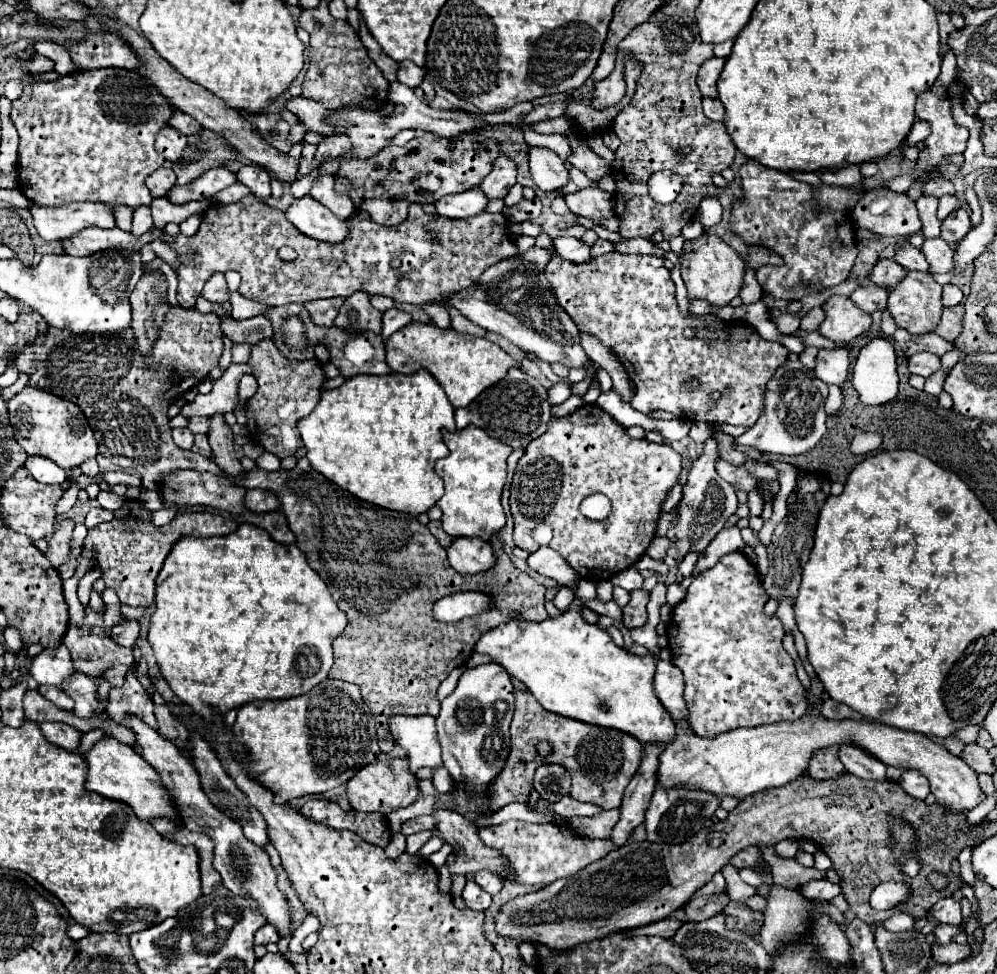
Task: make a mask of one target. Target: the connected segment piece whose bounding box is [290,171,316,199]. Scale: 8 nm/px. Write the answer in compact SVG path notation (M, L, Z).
M312 171L310 175L298 179L298 183L294 183L294 187L290 187L290 195L292 195L292 199L300 199L300 197L304 197L304 195L310 191L310 183L312 183L314 177L316 177L316 171Z

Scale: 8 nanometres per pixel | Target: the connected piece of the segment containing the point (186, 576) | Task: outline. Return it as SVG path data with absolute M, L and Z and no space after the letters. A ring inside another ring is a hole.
M244 523L226 537L210 537L210 539L186 537L174 545L156 579L156 599L154 599L154 613L150 615L148 643L152 645L160 673L168 681L174 695L184 705L192 707L194 713L200 715L204 721L210 721L214 715L226 715L230 709L238 709L256 699L292 699L308 693L314 685L326 679L332 667L332 641L344 631L344 627L346 627L346 613L336 605L326 583L306 563L302 551L296 545L280 545L272 541L260 527Z

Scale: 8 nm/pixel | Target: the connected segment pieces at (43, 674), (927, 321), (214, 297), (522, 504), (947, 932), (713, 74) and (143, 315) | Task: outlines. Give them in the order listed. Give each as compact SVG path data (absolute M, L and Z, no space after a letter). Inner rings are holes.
M64 645L54 649L44 649L40 655L32 659L30 675L38 683L48 683L54 687L60 687L62 681L66 681L74 673L74 667L70 667L70 653Z
M908 271L906 279L902 283L898 283L892 291L890 291L890 299L888 299L888 313L892 315L896 327L906 329L912 335L926 335L932 333L938 323L940 323L940 315L942 315L942 285L936 283L932 279L930 273L920 273L920 271Z
M214 275L214 279L210 279L202 291L202 297L206 301L212 301L212 303L226 303L230 301L230 295L228 295L228 285L226 285L226 279L224 275Z
M584 405L568 417L550 419L546 433L534 439L534 443L528 443L512 479L510 507L514 517L514 543L528 553L538 551L540 545L532 539L532 529L536 523L548 523L554 527L550 547L558 551L582 579L594 583L608 581L616 573L632 567L646 553L658 525L662 501L666 499L666 493L678 483L680 471L682 457L670 445L632 439L626 435L626 429L620 423L616 423L598 407ZM592 493L604 493L612 503L612 513L604 521L590 521L578 509L580 501Z
M938 925L938 927L934 929L934 937L936 937L936 941L938 941L940 945L952 943L952 937L954 937L954 935L960 935L960 933L962 933L960 927L942 927L942 925Z
M712 57L708 59L702 67L700 67L700 73L698 73L698 87L702 91L704 97L716 97L718 91L716 91L716 81L720 77L720 71L724 67L726 59L720 59L720 57Z
M162 271L142 275L130 293L132 305L132 331L144 355L150 353L150 347L158 335L158 327L168 311L166 305L168 281Z

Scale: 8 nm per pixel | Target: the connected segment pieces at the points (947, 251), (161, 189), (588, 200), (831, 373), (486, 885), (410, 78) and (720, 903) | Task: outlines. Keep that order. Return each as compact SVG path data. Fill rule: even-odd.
M942 237L926 239L922 251L930 263L932 273L948 273L954 269L954 249Z
M160 167L146 177L146 187L150 189L152 197L162 197L174 183L176 183L176 173L170 167Z
M598 185L582 189L578 193L566 195L566 205L574 215L592 219L596 225L602 225L604 219L614 215L614 193L602 191Z
M820 349L814 373L826 385L842 387L844 381L848 379L848 365L850 365L848 349L832 349L832 351Z
M478 871L476 875L474 875L474 883L478 883L486 893L490 893L490 895L496 895L500 889L502 889L502 881L496 877L496 875L492 875L490 871Z
M404 61L398 67L398 81L412 87L412 89L420 87L420 83L424 81L424 75L426 75L426 71L422 67L410 63L410 61Z
M724 889L718 897L708 897L708 899L706 897L694 897L684 907L684 913L688 915L690 921L704 921L704 919L710 919L716 913L720 913L728 903L730 903L730 895Z

